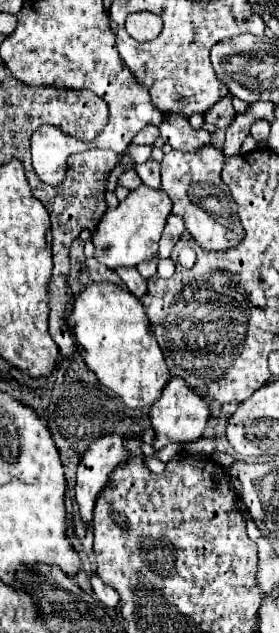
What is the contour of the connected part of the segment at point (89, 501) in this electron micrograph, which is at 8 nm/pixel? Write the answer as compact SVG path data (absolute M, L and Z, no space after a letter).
M106 435L94 441L78 463L76 503L86 529L92 529L92 511L100 491L108 485L110 473L124 465L132 455L122 443L120 435Z

